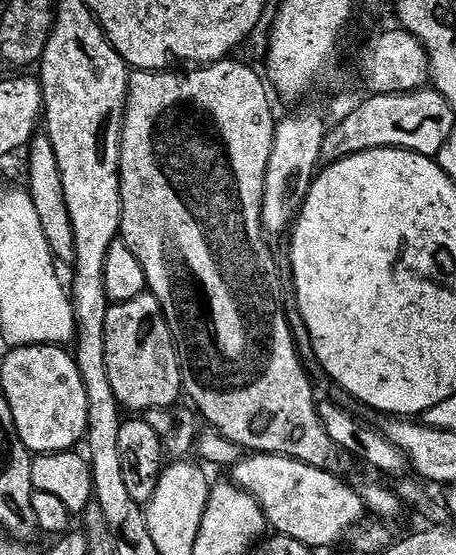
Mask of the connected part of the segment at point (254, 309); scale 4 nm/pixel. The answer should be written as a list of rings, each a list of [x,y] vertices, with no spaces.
[[[223,60],[190,68],[187,74],[173,74],[173,69],[134,70],[130,75],[130,92],[126,95],[126,116],[122,119],[122,163],[120,164],[120,192],[122,193],[122,229],[121,241],[136,252],[136,260],[144,268],[149,293],[156,296],[162,305],[164,316],[174,333],[178,344],[178,353],[182,359],[182,389],[185,397],[194,401],[193,409],[203,414],[215,431],[232,444],[241,446],[243,451],[256,454],[283,454],[285,458],[295,458],[312,468],[320,468],[329,474],[346,476],[356,459],[335,444],[332,436],[324,428],[318,415],[318,402],[314,398],[314,386],[298,359],[299,347],[294,340],[291,319],[286,319],[286,310],[282,307],[282,274],[278,271],[278,262],[270,251],[268,235],[262,228],[262,205],[266,173],[272,160],[276,117],[270,107],[268,82],[246,62]]]

